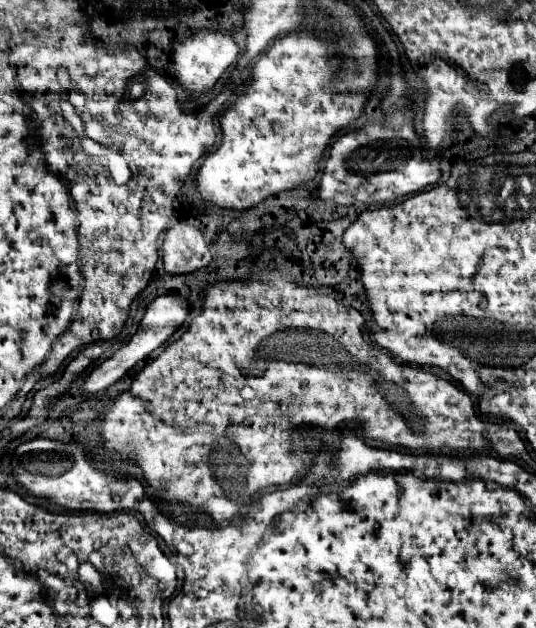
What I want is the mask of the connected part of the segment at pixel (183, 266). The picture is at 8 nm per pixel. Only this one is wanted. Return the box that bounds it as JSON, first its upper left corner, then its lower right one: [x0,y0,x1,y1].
[162,222,212,276]

